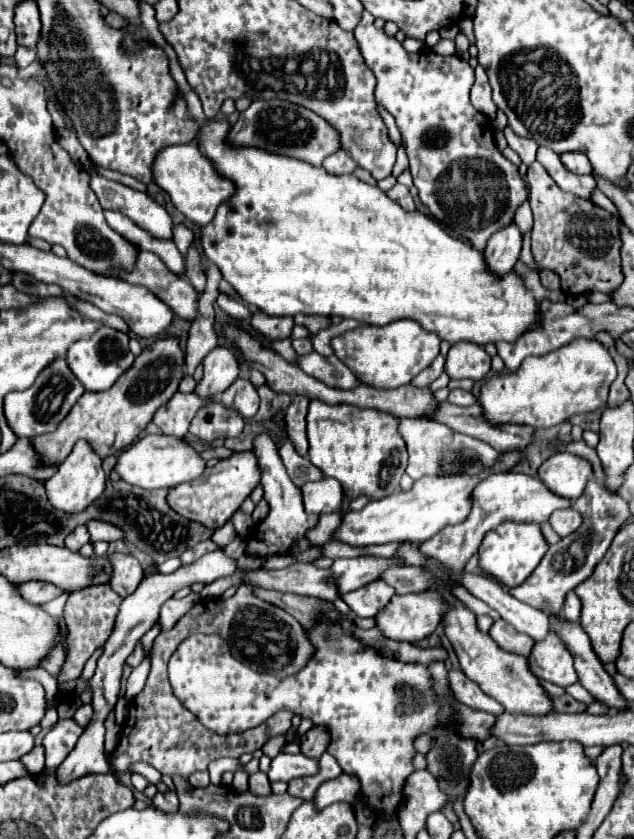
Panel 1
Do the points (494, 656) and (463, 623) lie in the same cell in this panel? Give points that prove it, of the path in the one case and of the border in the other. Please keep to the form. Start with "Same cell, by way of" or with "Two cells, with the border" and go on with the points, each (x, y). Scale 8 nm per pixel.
Same cell, by way of (477, 641)

